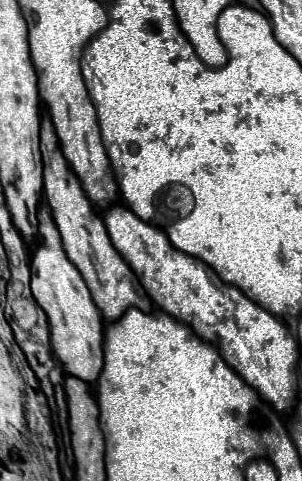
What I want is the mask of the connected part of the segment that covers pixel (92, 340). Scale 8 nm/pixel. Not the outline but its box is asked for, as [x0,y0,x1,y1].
[31,202,103,382]

